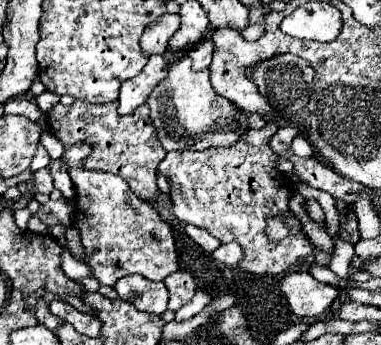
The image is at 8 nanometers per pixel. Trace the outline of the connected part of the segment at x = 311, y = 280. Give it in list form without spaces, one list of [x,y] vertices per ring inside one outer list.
[[[289,273],[281,279],[281,291],[297,317],[313,321],[331,307],[341,289],[321,283],[309,273]]]

